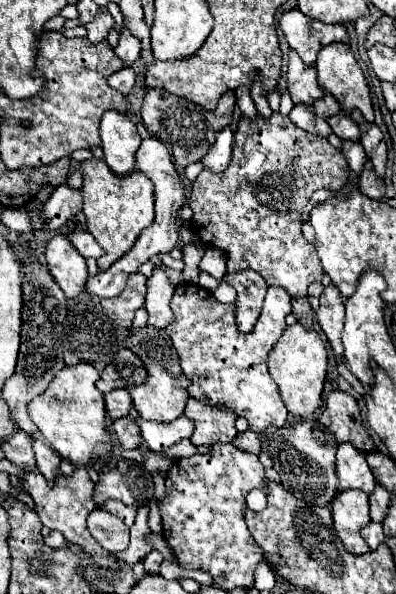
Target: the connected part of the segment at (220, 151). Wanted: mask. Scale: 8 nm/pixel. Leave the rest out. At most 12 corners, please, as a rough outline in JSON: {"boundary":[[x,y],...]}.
{"boundary":[[225,127],[201,159],[211,173],[227,169],[233,151],[233,131]]}

